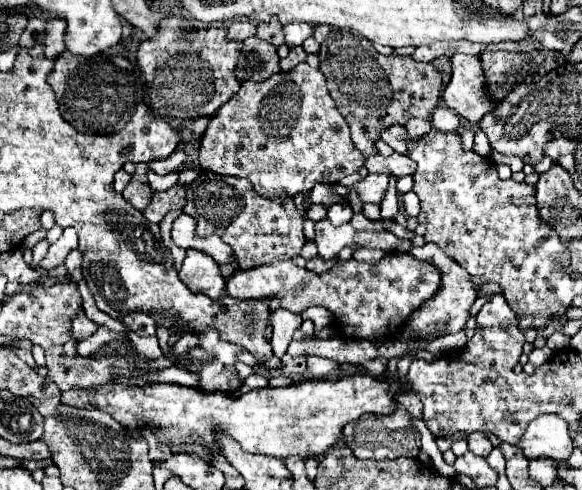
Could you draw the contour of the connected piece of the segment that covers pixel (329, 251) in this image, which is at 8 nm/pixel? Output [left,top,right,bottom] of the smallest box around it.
[315,219,359,261]

